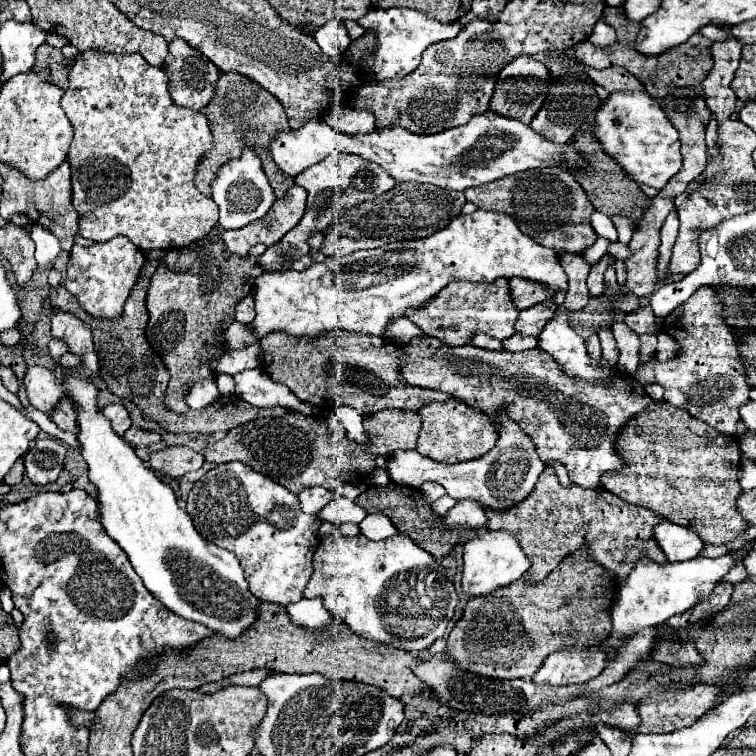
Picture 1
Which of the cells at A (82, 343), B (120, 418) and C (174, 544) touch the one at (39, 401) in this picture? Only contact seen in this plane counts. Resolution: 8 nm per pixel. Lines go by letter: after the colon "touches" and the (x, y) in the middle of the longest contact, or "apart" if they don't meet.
A: apart
B: apart
C: touches (61, 386)

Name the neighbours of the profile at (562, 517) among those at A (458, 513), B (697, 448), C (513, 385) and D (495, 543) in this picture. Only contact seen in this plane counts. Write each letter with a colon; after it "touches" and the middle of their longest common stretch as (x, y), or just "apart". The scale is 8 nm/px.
A: touches (485, 516)
B: touches (632, 502)
C: touches (585, 487)
D: touches (518, 539)

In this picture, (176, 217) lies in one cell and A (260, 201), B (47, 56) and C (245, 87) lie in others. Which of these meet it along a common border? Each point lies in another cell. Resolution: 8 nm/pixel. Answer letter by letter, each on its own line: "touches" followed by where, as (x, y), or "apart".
A: touches (218, 208)
B: touches (68, 74)
C: touches (202, 156)

